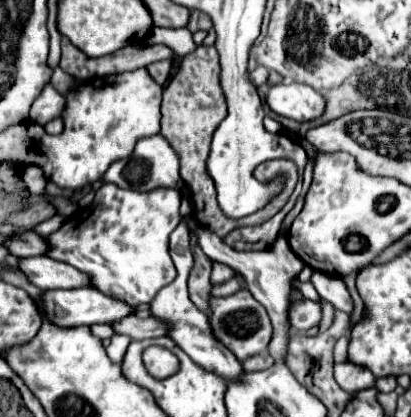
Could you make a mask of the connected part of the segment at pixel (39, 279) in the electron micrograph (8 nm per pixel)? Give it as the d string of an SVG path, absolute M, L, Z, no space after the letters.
M29 257L19 263L19 269L27 275L31 283L49 291L49 289L79 289L91 287L93 281L87 273L71 267L69 263L55 261L51 257Z

